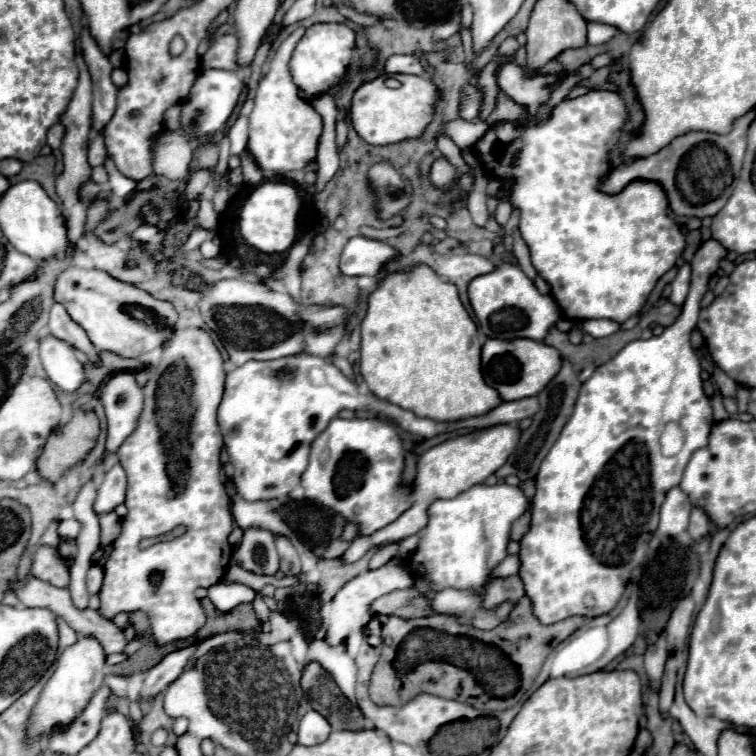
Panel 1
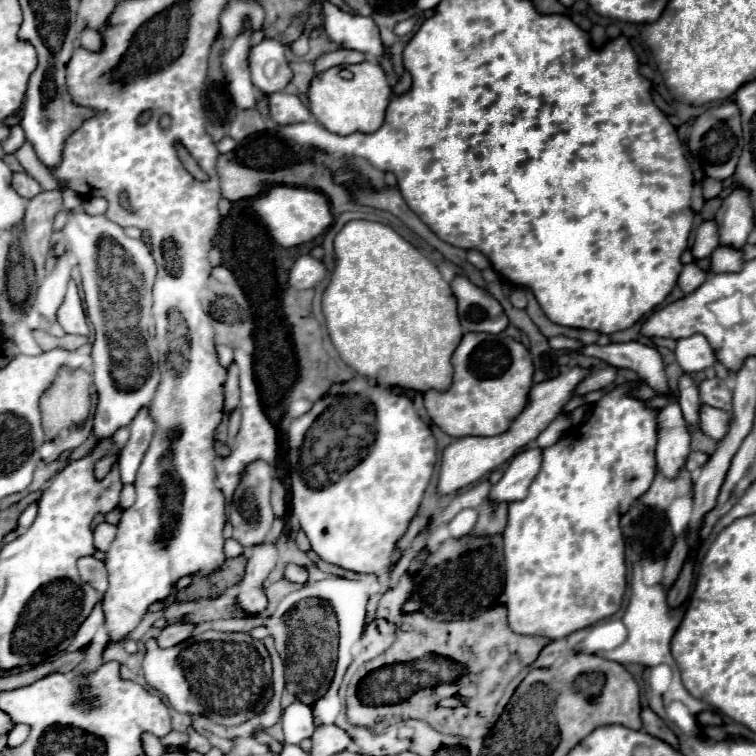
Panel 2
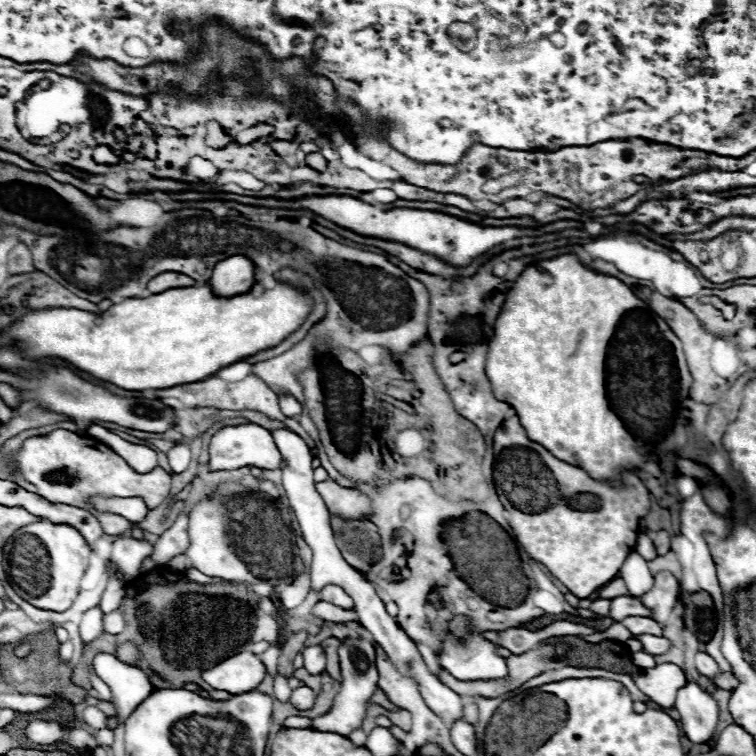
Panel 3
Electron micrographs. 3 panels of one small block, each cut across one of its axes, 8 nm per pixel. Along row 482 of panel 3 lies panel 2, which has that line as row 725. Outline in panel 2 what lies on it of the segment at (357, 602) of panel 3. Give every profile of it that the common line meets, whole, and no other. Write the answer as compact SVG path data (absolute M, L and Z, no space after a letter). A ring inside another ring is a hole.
M302 702L290 704L284 710L282 726L284 726L284 742L300 744L304 738L310 738L314 734L312 708L304 706Z

